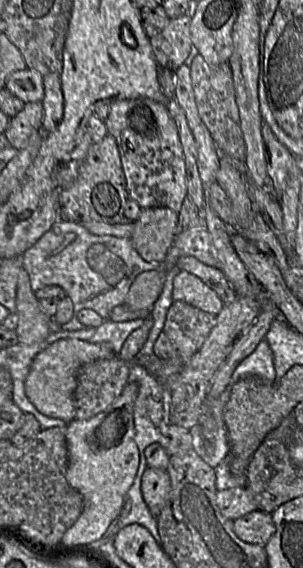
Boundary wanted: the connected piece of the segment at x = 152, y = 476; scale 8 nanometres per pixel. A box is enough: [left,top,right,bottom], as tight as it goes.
[141,467,171,518]

